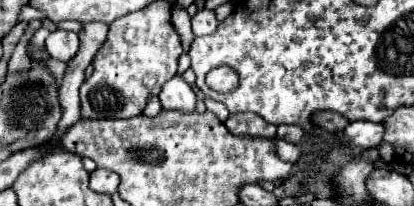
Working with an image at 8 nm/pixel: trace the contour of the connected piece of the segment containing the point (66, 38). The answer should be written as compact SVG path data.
M53 31L45 39L45 49L53 59L69 61L79 49L79 37L73 31Z

